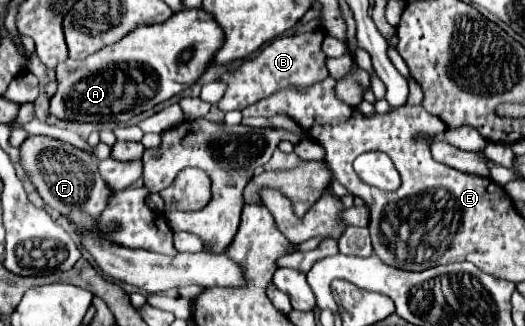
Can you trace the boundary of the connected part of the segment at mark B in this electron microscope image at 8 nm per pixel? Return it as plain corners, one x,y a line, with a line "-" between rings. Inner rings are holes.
308,31
302,35
276,37
274,41
264,45
256,57
244,61
242,67
222,75
222,81
228,83
228,89
222,97
222,111
224,113
232,111
232,109
242,111
246,105
252,105
252,103
272,95
274,91
278,91
290,83
306,87
306,85
312,85
312,83
326,79
328,69
324,65
326,55
320,49
322,39
324,39
322,31

